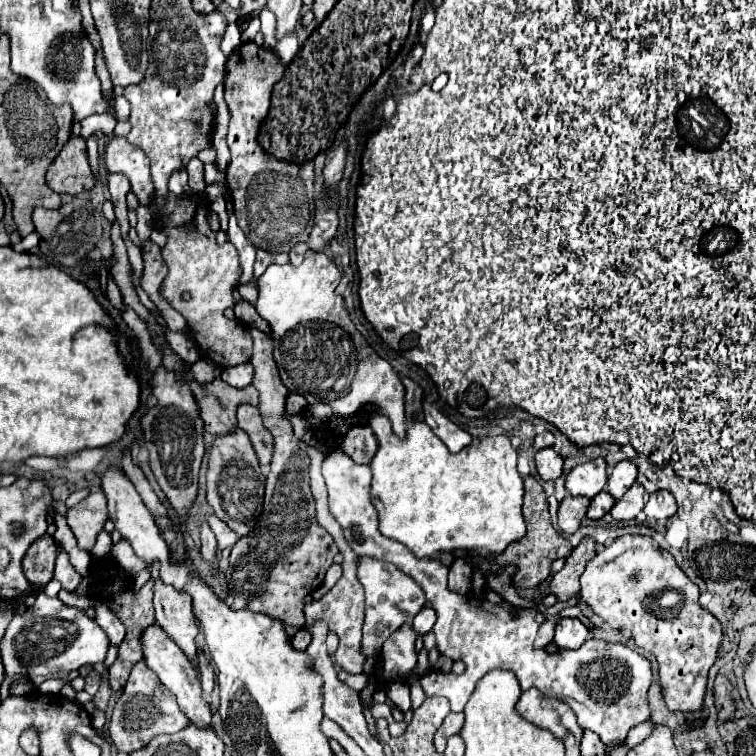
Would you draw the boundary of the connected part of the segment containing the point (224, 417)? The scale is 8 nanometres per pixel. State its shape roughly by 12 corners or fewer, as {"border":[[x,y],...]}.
{"border":[[221,378],[191,382],[205,432],[235,430],[239,404],[259,404],[255,386],[233,388]]}

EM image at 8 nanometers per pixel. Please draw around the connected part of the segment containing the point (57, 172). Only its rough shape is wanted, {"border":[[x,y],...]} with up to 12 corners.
{"border":[[71,136],[51,162],[47,186],[85,194],[95,180],[85,140]]}

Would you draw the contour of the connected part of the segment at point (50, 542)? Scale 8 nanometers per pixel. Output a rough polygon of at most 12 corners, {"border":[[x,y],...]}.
{"border":[[46,533],[22,561],[27,580],[47,584],[53,578],[58,549]]}

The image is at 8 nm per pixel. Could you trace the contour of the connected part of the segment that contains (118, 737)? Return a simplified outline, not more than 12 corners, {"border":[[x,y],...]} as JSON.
{"border":[[143,660],[109,722],[131,754],[189,724],[175,696]]}

